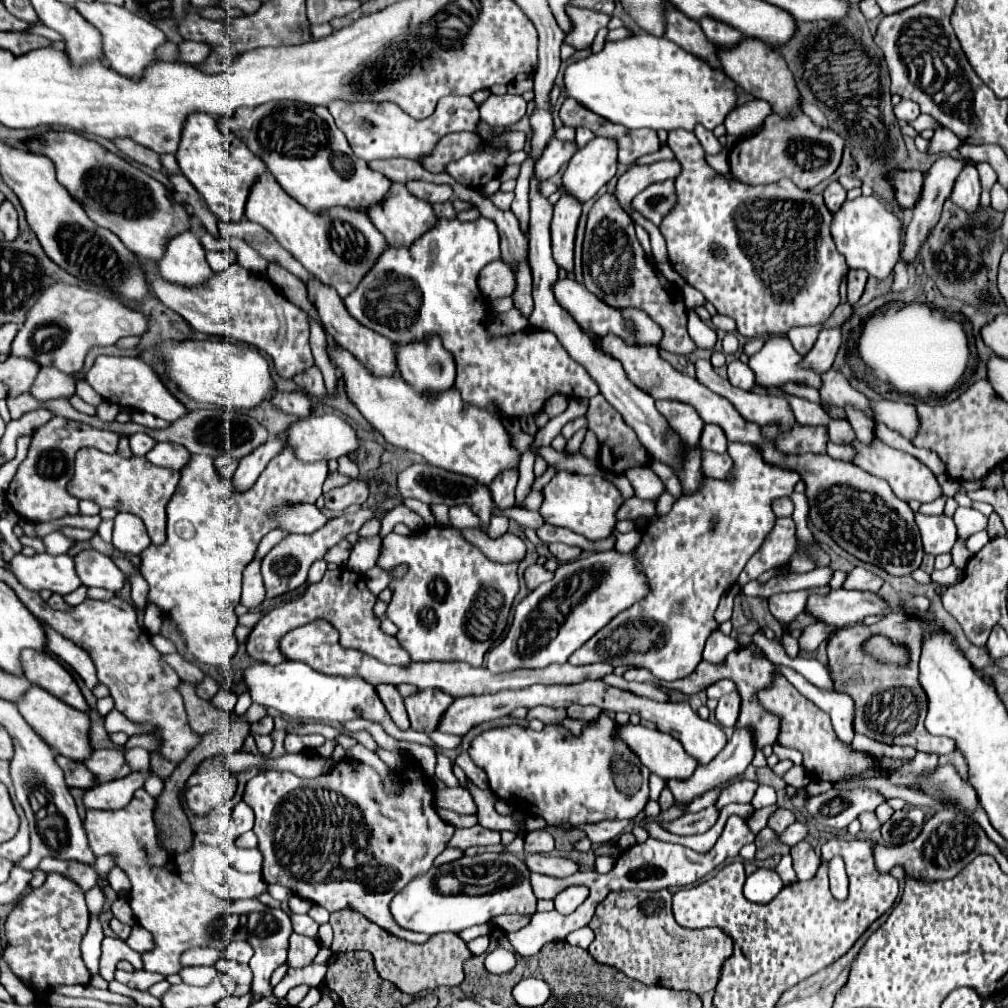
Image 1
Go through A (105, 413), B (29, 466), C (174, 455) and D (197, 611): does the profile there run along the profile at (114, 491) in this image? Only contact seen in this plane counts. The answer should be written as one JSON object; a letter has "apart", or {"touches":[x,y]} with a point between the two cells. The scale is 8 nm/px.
{"A":"apart","B":{"touches":[74,466]},"C":{"touches":[161,466]},"D":{"touches":[166,513]}}

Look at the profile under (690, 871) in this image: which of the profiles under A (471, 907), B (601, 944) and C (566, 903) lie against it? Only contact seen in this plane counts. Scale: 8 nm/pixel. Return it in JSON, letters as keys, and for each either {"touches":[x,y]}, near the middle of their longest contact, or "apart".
{"A":{"touches":[531,886]},"B":{"touches":[624,890]},"C":{"touches":[576,885]}}

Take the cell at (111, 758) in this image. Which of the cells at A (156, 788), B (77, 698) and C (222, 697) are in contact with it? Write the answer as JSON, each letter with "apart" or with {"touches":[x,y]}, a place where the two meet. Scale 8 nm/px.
{"A":"apart","B":"apart","C":"apart"}

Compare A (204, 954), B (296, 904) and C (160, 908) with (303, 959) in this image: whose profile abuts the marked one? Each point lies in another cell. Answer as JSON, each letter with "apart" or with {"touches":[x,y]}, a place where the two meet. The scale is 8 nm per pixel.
{"A":"apart","B":"apart","C":{"touches":[288,946]}}

